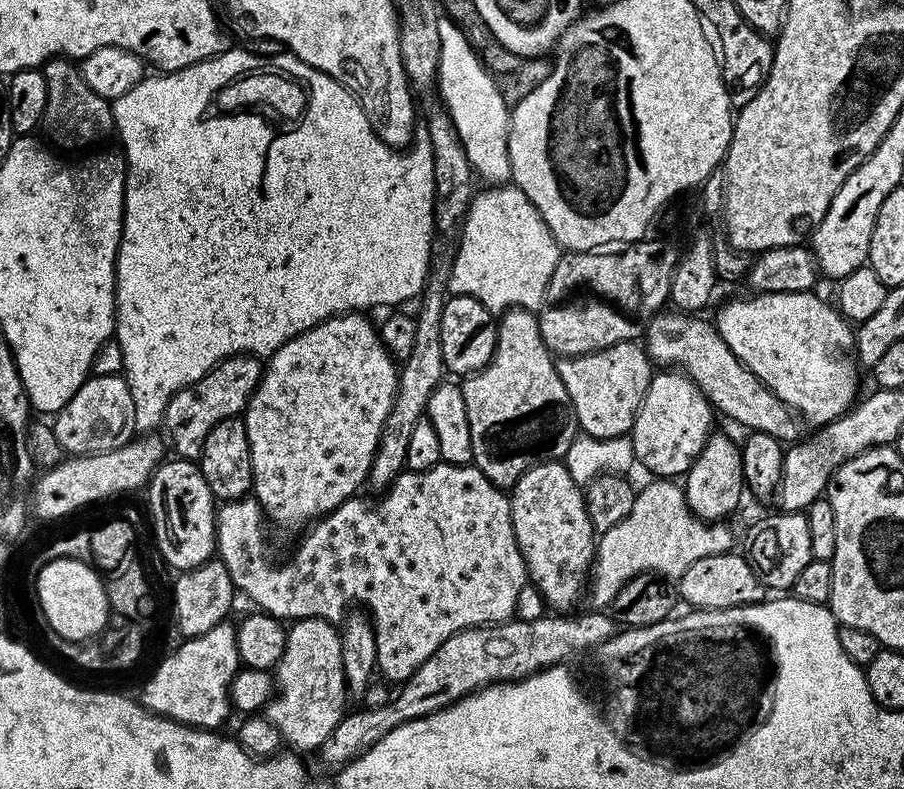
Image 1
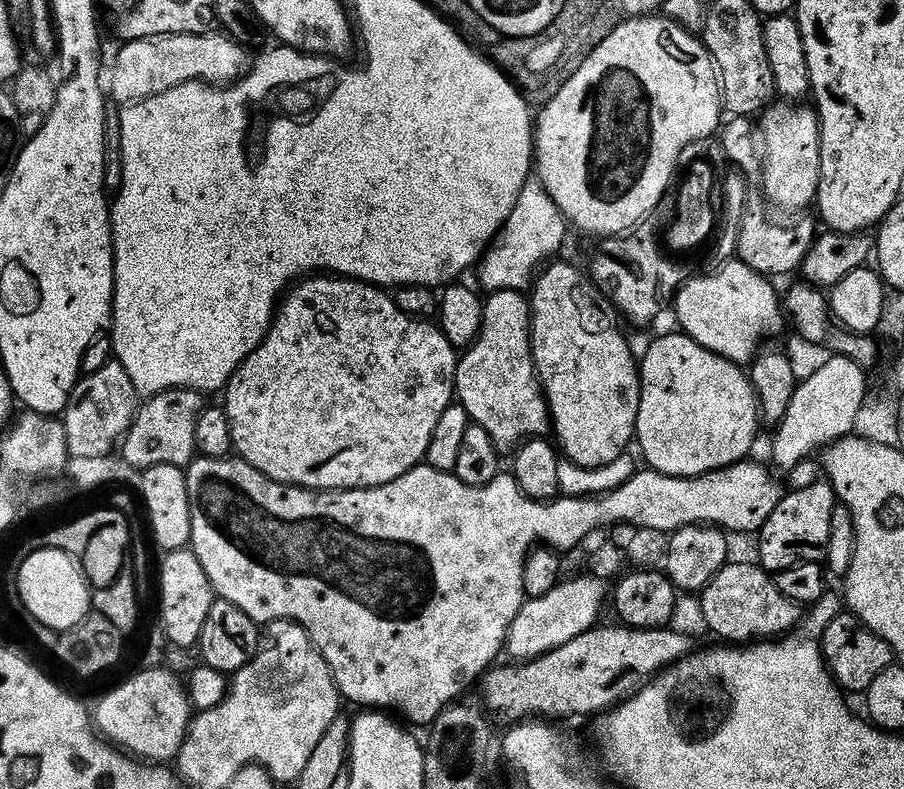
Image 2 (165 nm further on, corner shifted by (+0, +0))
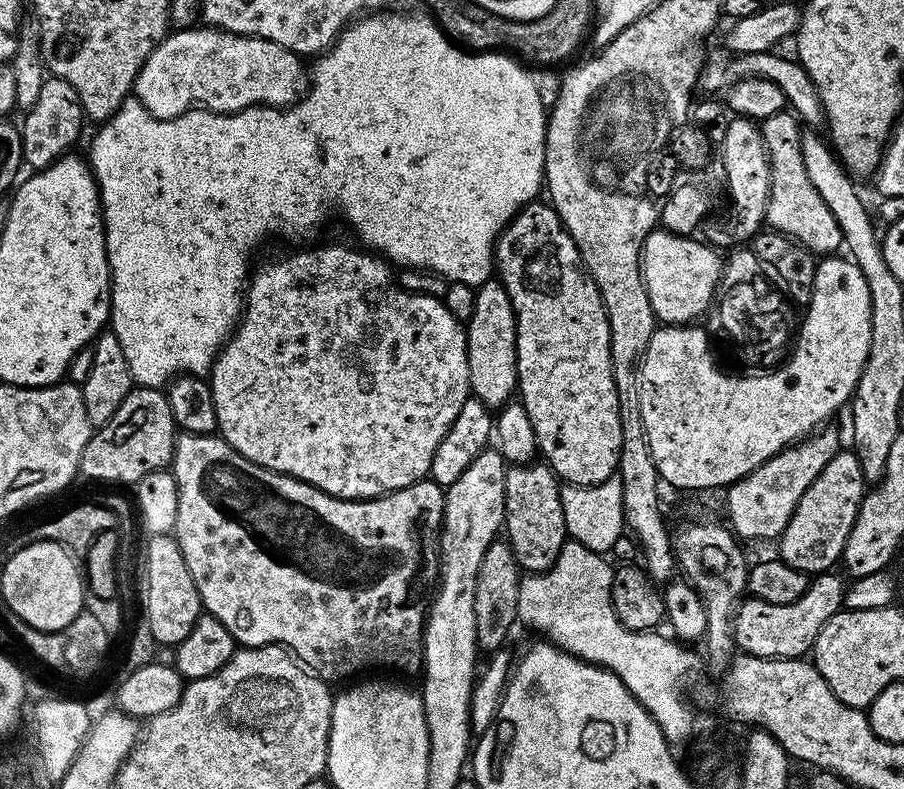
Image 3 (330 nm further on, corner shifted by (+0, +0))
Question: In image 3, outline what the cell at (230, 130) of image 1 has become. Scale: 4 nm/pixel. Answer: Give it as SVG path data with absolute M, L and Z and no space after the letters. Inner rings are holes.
M381 10L349 24L335 44L313 63L317 64L313 68L311 65L306 94L287 108L257 106L241 112L209 112L207 108L195 107L173 120L159 120L144 109L140 100L129 98L109 120L99 125L100 133L92 140L90 167L100 188L108 270L112 274L110 330L118 342L122 342L122 354L126 354L130 374L139 387L163 389L181 374L204 376L211 373L216 354L232 335L244 307L252 251L267 236L306 239L311 232L319 230L320 223L335 208L356 231L357 238L361 240L359 243L365 249L383 256L393 265L401 264L401 269L432 272L453 284L479 286L493 279L496 237L525 204L533 203L539 192L541 195L544 188L546 100L544 104L531 74L527 72L529 69L519 59L499 50L475 54L461 50L431 15L423 15L403 16L400 10Z

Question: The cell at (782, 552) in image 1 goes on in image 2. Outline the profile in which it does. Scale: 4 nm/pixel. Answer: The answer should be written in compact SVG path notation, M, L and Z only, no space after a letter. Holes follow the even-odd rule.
M827 479L812 480L793 492L785 491L778 506L770 510L770 518L760 527L756 544L758 563L765 572L775 574L802 562L824 560L824 551L830 538L830 518L837 511L836 491Z

